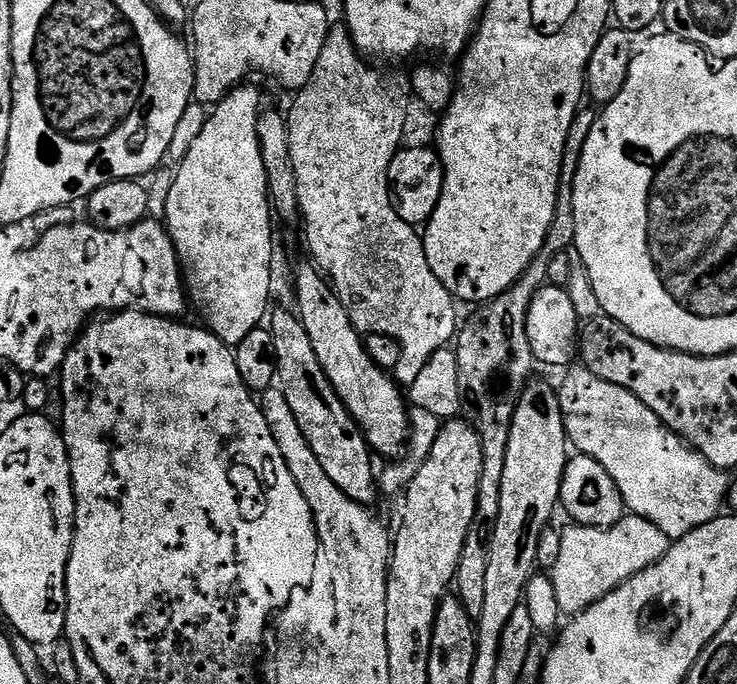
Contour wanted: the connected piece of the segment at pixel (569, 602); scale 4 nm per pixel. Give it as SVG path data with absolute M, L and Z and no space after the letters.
M626 514L609 528L568 526L561 531L562 551L550 570L555 597L561 613L584 612L610 590L626 582L634 574L646 570L666 554L670 543L666 534L644 516Z

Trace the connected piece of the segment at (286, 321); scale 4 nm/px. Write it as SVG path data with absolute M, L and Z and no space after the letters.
M273 307L266 324L274 338L276 378L280 393L294 413L306 442L310 442L314 458L318 458L334 486L338 486L346 498L372 506L376 500L376 490L378 492L378 468L372 465L374 453L368 446L363 430L338 398L330 378L326 378L322 362L318 362L318 354L314 354L310 334L306 334L306 326L302 326L299 315L291 307L288 308Z

